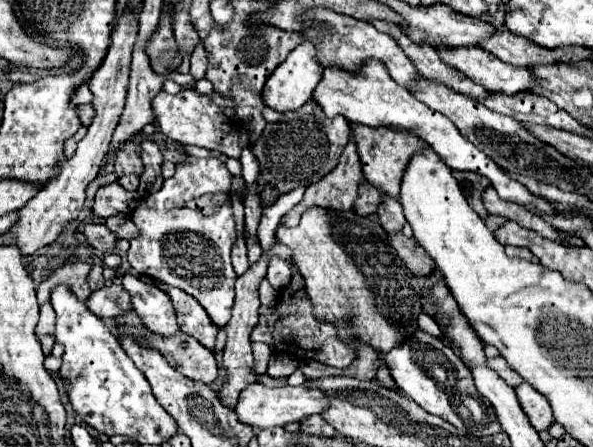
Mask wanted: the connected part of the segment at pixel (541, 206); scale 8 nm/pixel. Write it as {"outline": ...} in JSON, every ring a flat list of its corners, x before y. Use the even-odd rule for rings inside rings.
{"outline":[[368,60,366,66,362,66,358,70,342,70,342,68,334,68,334,66,324,68,322,80,318,82,312,98,318,102,318,106,324,110,326,116,342,114,350,122,368,124,372,128,388,126,388,128,406,130,406,132,416,134,418,138,428,142,452,170,468,170,468,172,486,176,492,182,492,186,496,188,496,192,500,194,500,198,504,198,508,202,516,202,518,206,524,206,524,208,532,204,542,212,554,210,554,206,550,202,544,202,542,198,536,198,534,194,530,194,520,182,516,182,508,174,504,174,500,170,500,166,496,166,496,162,492,162,492,158,488,158,484,152,476,150,476,146,472,146,472,142,468,142,448,118,444,118,436,110,430,110,420,100,416,100,404,86,396,84,384,70,382,62]]}

